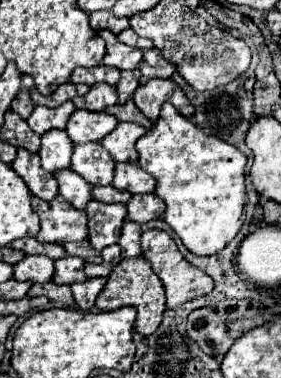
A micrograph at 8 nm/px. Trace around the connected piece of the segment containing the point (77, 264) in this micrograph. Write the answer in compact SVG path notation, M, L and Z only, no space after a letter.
M64 257L64 259L58 259L54 263L56 271L54 271L54 283L58 285L72 285L72 283L78 283L78 281L86 281L86 275L84 275L84 263L82 259L78 257Z

